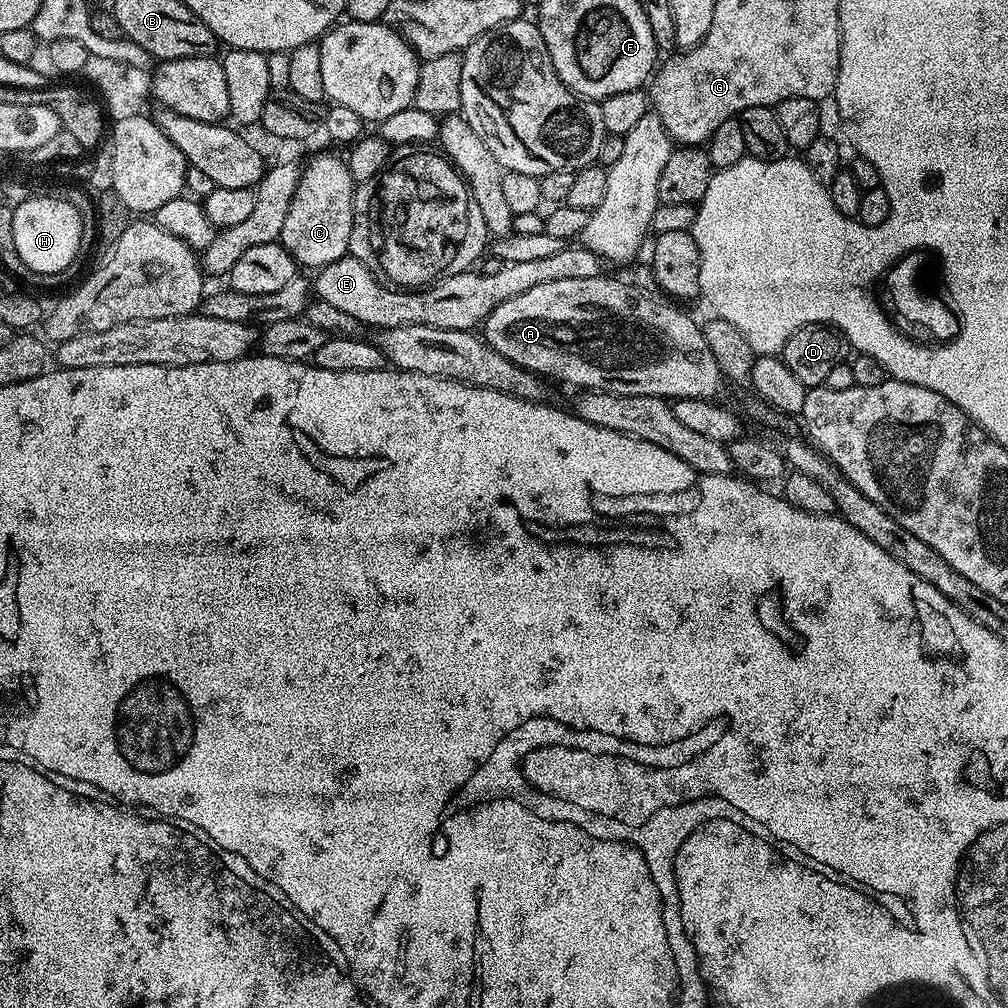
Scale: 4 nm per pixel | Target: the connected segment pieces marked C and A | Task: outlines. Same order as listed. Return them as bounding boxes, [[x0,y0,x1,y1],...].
[[279,155,357,270],[482,274,726,401]]

